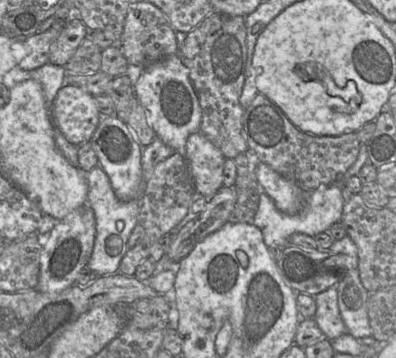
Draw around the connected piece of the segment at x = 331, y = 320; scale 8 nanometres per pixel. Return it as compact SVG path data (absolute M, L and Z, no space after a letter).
M331 287L314 296L316 313L314 321L328 340L335 339L347 333L347 328L341 318L338 307L338 292Z

